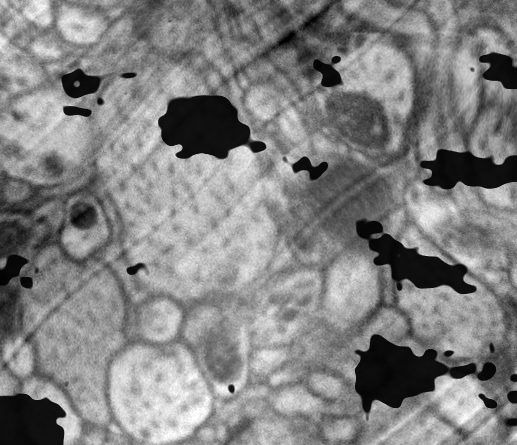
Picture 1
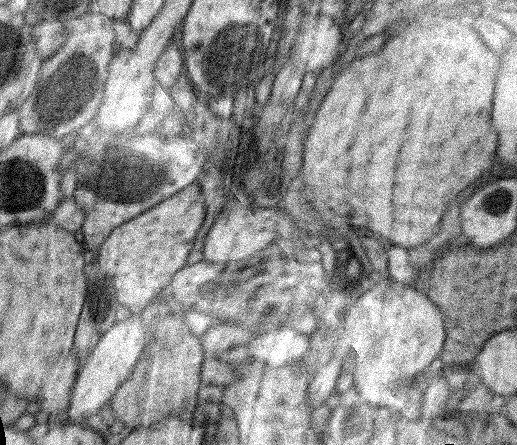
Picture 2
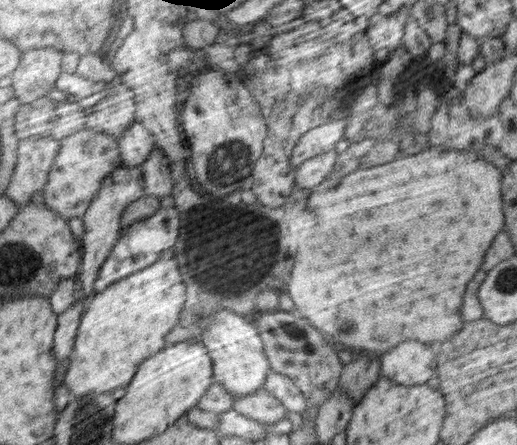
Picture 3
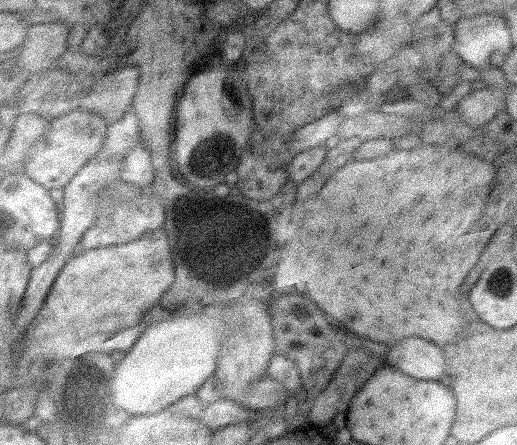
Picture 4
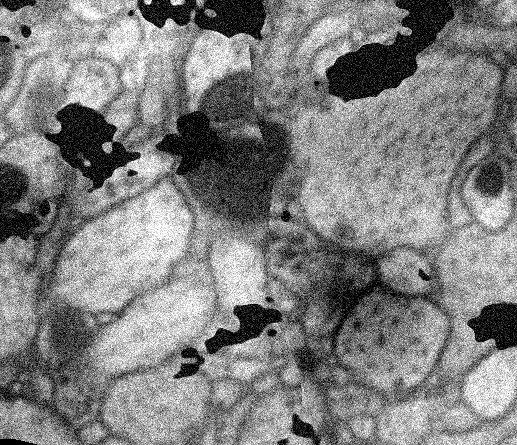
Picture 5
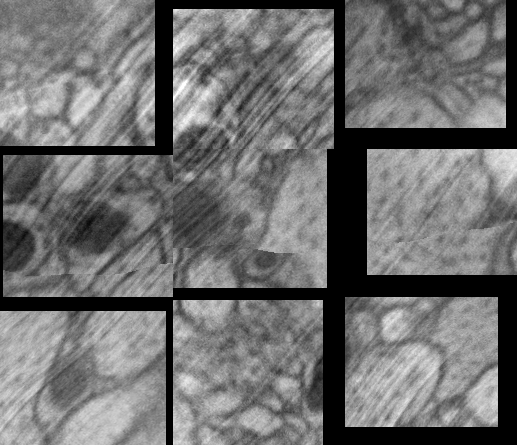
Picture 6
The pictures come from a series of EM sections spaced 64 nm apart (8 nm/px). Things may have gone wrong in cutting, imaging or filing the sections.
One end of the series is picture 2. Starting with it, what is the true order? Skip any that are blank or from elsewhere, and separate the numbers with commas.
2, 6, 1, 5, 3, 4

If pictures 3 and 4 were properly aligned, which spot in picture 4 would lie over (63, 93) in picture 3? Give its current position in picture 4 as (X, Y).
(64, 72)

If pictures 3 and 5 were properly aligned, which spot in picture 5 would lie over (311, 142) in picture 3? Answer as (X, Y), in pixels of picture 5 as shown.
(325, 30)

